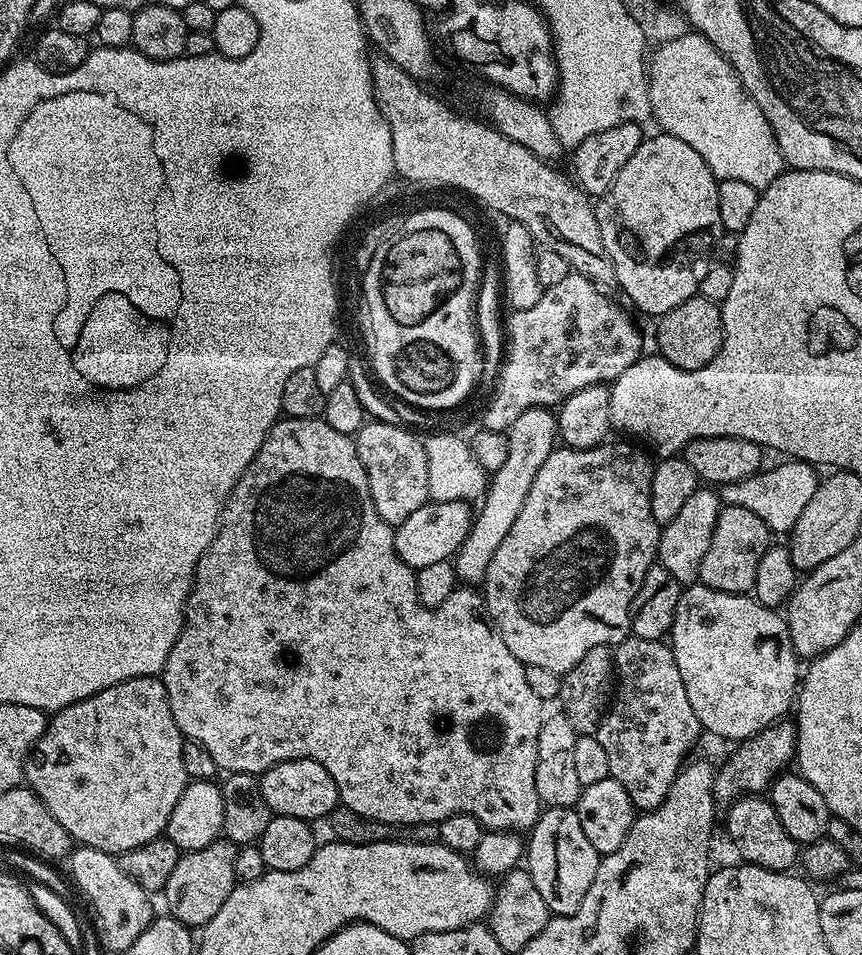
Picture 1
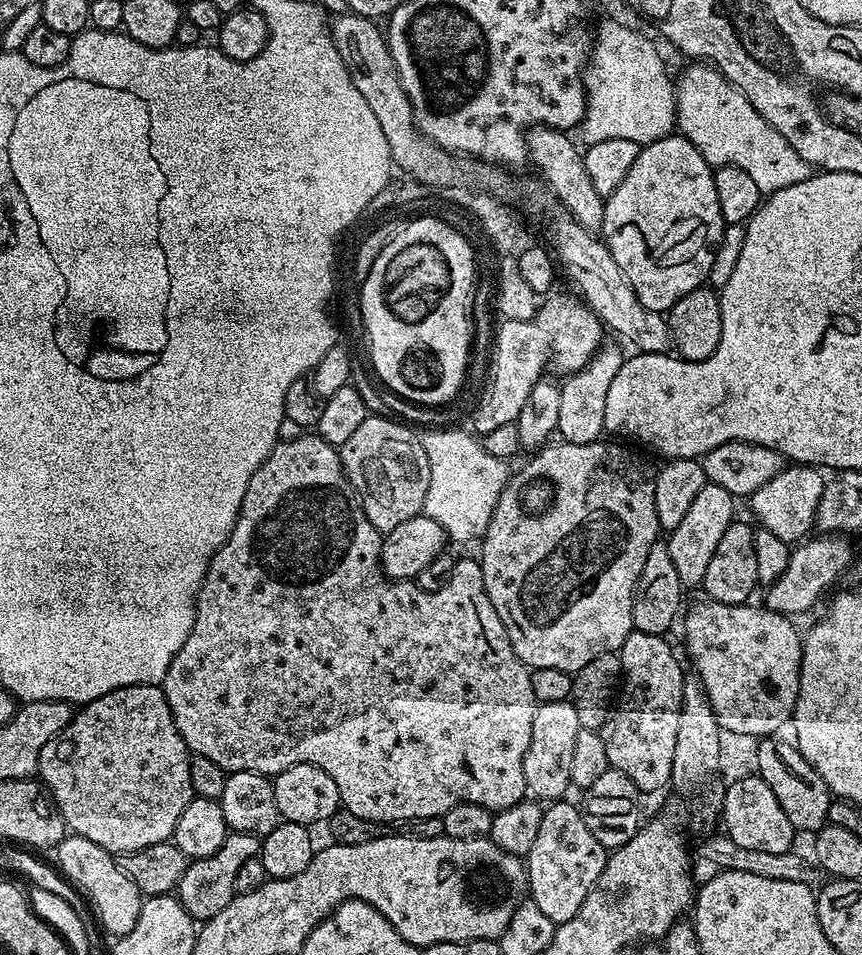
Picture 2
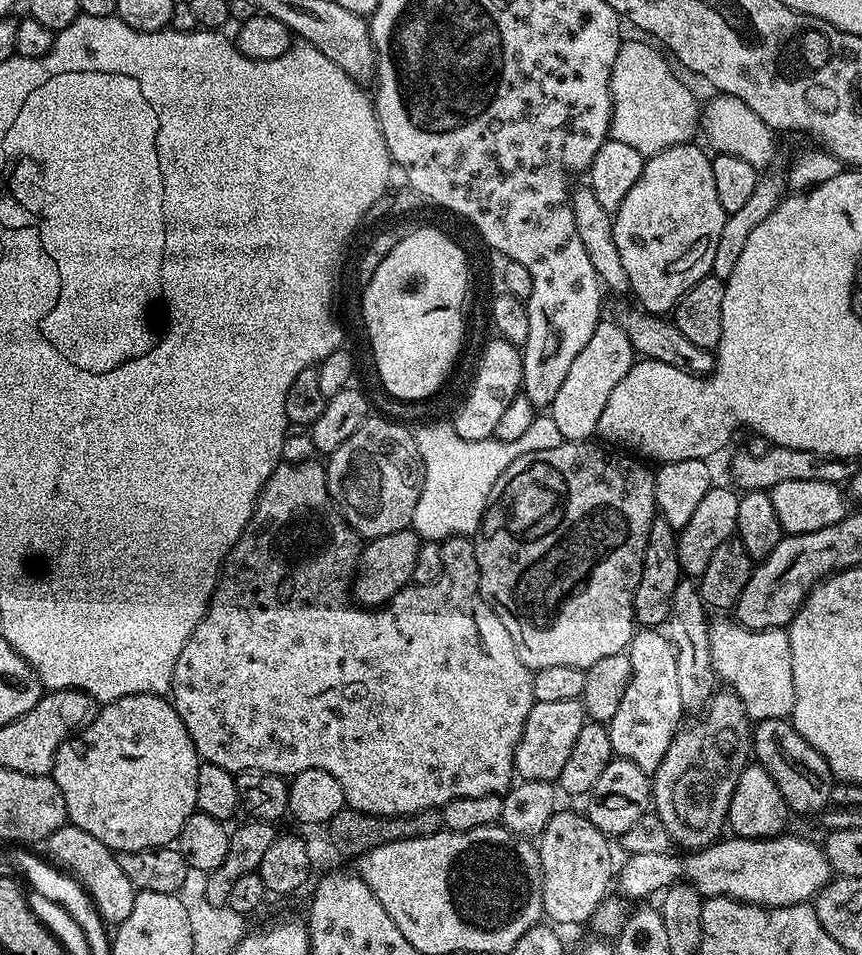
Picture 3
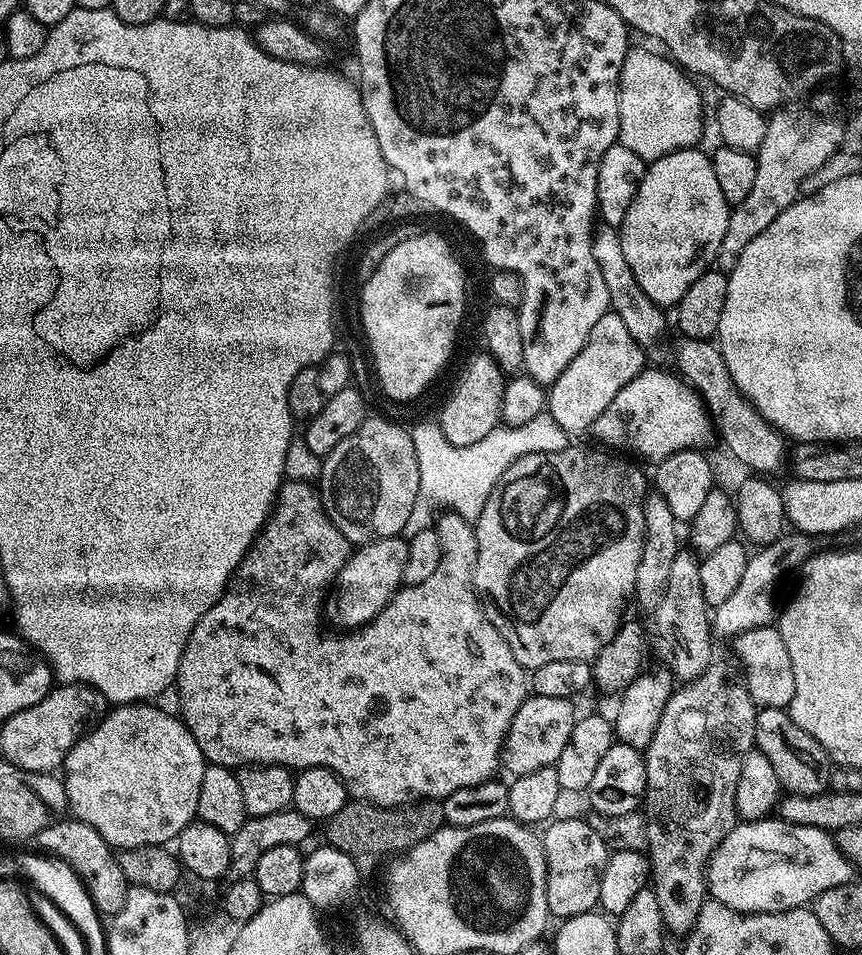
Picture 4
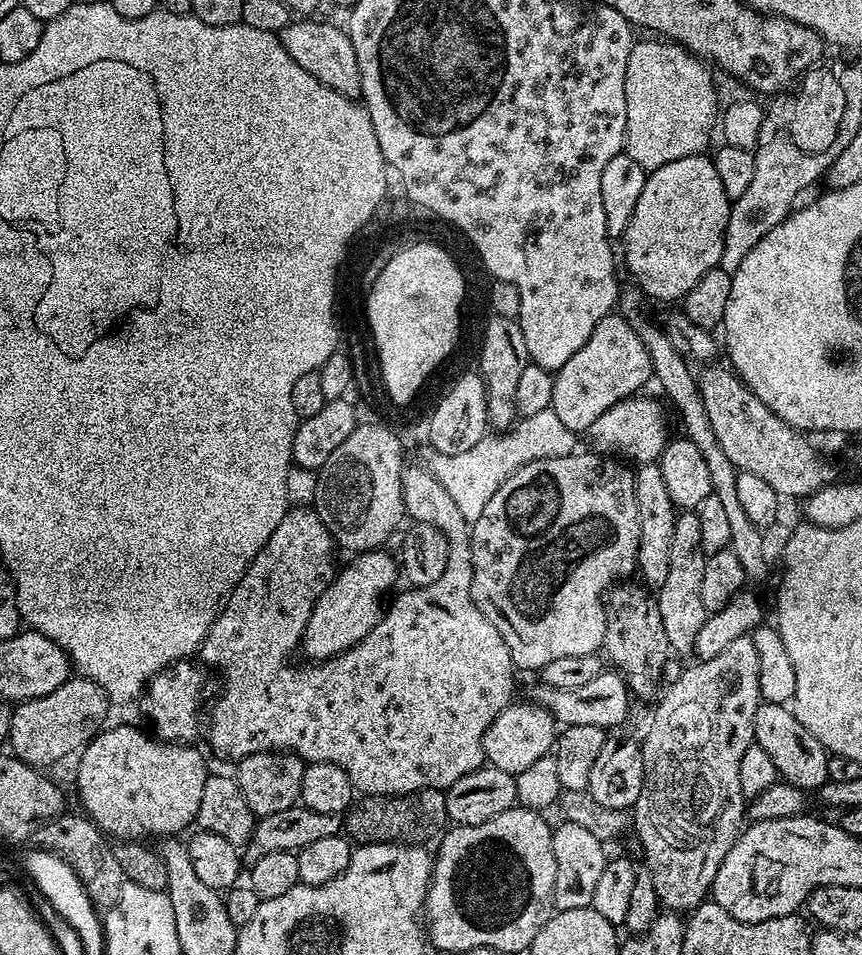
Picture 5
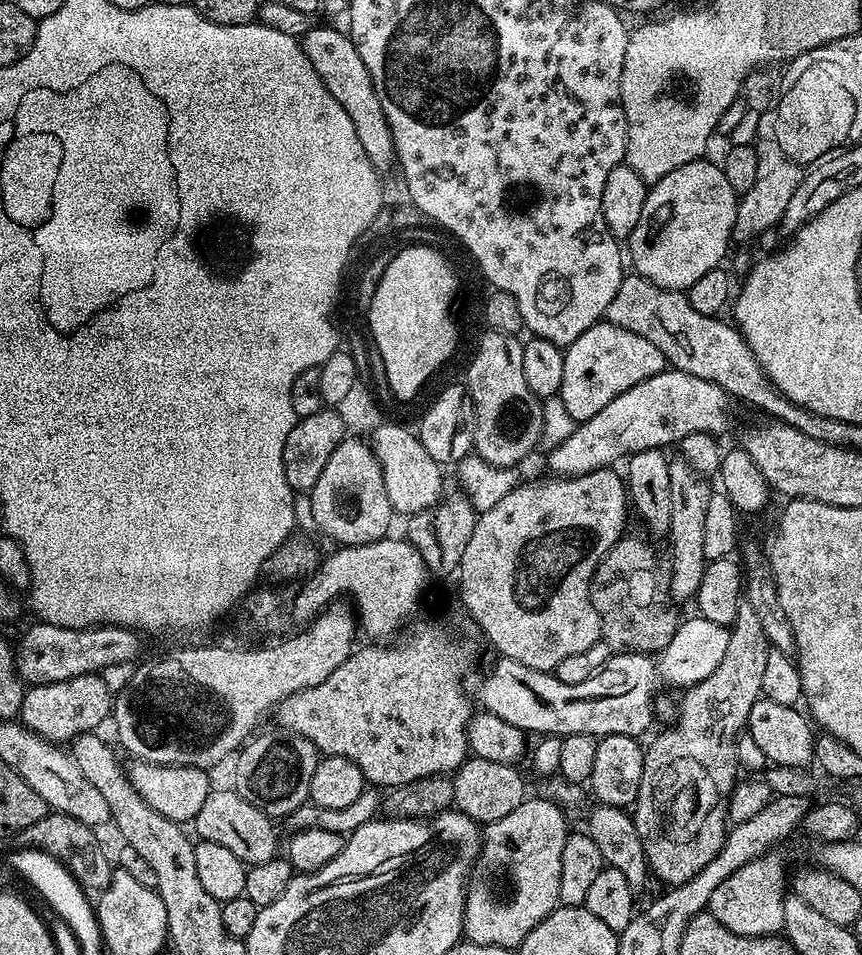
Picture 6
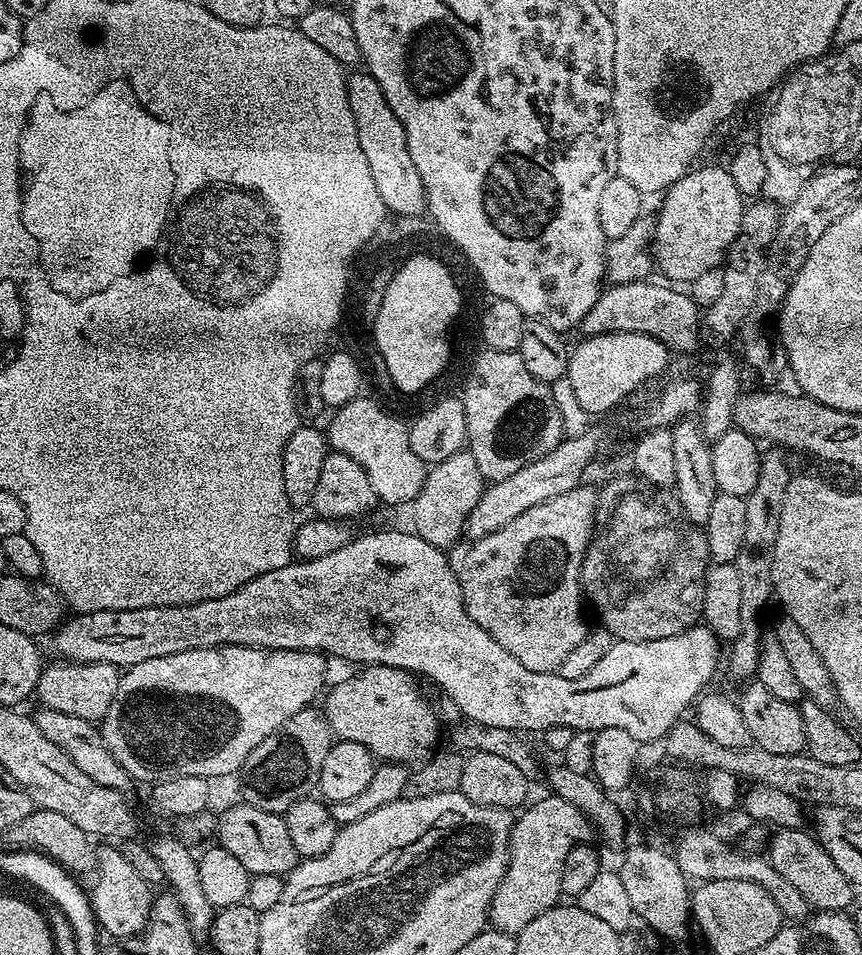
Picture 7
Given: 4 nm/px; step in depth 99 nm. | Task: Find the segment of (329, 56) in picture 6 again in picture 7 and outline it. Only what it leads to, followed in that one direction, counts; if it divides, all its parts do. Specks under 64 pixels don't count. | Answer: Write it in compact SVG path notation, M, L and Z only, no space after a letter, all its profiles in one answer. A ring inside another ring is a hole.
M356 71L360 72L347 77L348 101L358 130L358 146L362 146L366 166L370 166L370 178L374 178L374 186L384 204L392 204L392 208L399 212L417 212L420 208L420 175L409 157L406 130L402 130L398 114L390 110L390 102L386 102L382 86L378 86L376 79L367 71Z

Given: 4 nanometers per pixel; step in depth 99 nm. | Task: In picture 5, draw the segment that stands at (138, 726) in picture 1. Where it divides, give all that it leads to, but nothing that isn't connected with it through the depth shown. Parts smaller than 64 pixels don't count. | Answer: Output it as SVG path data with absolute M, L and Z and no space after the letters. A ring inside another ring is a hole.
M132 724L105 727L84 745L78 756L80 761L76 764L76 792L84 807L81 808L83 815L101 832L112 838L120 836L116 838L124 842L148 838L144 836L172 838L183 828L191 829L197 823L198 806L202 806L202 789L206 787L210 775L210 769L204 765L203 754L192 748L196 746L184 742L165 742L145 732Z

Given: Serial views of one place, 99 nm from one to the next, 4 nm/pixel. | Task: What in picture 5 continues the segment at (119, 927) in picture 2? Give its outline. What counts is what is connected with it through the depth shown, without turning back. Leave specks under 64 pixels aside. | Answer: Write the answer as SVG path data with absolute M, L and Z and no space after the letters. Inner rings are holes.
M61 814L50 823L42 825L30 837L31 843L36 843L33 845L39 851L48 852L51 856L56 856L62 862L66 862L66 866L70 866L70 870L76 875L78 882L84 887L97 909L112 908L118 902L118 894L122 894L122 886L126 883L122 874L122 865L116 857L116 849L110 843L109 837L101 832L87 816L68 815Z

